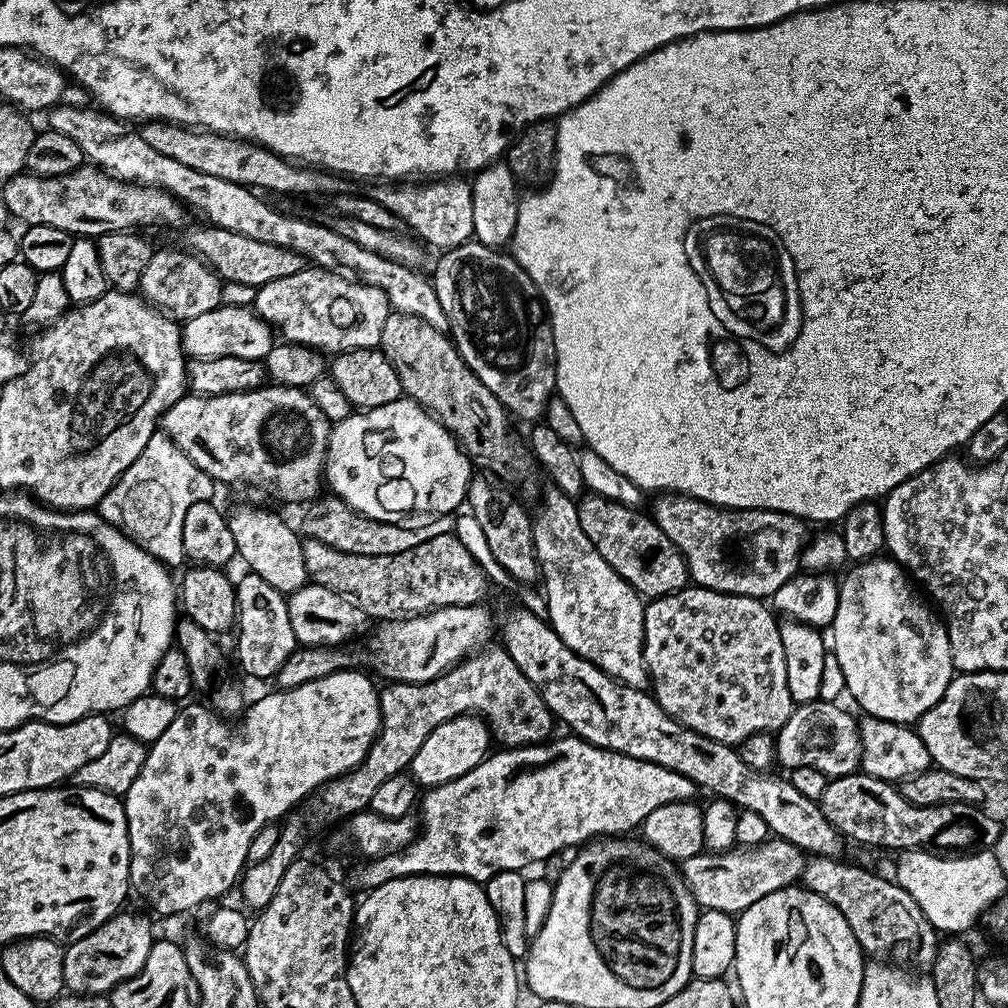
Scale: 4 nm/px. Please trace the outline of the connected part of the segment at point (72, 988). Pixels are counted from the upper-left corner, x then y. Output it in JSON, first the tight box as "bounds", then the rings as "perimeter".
{"bounds":[64,910,154,996],"perimeter":[[[121,910],[111,916],[98,930],[86,938],[71,941],[64,948],[64,986],[69,993],[77,996],[103,996],[111,993],[122,982],[134,978],[154,943],[152,924],[144,916]]]}

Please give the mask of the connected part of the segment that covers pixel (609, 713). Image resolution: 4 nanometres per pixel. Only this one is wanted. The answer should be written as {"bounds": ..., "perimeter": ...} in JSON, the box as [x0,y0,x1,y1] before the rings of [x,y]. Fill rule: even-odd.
{"bounds":[498,608,841,855],"perimeter":[[[528,608],[510,609],[501,620],[499,617],[498,640],[510,658],[514,658],[514,666],[542,694],[553,717],[581,740],[630,758],[666,766],[690,778],[701,789],[709,788],[713,797],[729,800],[737,809],[757,812],[773,837],[798,846],[805,854],[841,855],[841,834],[827,821],[817,801],[794,790],[791,779],[771,776],[773,773],[768,770],[754,770],[742,762],[733,745],[714,742],[682,726],[658,706],[655,695],[620,683],[586,658],[574,654],[543,615],[535,616]]]}

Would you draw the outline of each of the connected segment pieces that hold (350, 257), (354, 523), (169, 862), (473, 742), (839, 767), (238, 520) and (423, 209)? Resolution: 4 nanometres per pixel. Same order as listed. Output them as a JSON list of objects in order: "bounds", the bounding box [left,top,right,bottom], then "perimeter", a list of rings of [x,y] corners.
[{"bounds":[47,106,448,332],"perimeter":[[[57,106],[47,116],[47,127],[51,131],[66,134],[66,138],[74,138],[85,161],[116,180],[125,180],[128,184],[144,184],[147,188],[160,188],[171,196],[176,196],[191,211],[193,208],[194,211],[201,212],[208,219],[205,221],[209,225],[234,230],[234,234],[246,234],[246,238],[258,238],[258,242],[272,242],[274,246],[294,250],[315,267],[353,272],[356,275],[353,277],[359,283],[374,286],[386,294],[392,312],[422,318],[430,322],[434,330],[448,332],[446,310],[442,310],[442,302],[438,302],[436,287],[431,279],[419,276],[421,273],[417,269],[408,268],[390,258],[382,258],[382,254],[374,254],[374,250],[364,250],[362,246],[358,246],[358,242],[342,238],[342,234],[335,232],[327,223],[315,224],[300,216],[287,216],[286,213],[271,208],[263,200],[263,195],[247,188],[245,184],[226,182],[222,178],[214,178],[214,174],[202,174],[202,170],[190,170],[190,166],[182,166],[182,162],[166,158],[166,154],[158,154],[158,150],[152,149],[135,127],[103,110],[92,106]]]},{"bounds":[300,496,456,557],"perimeter":[[[326,496],[317,499],[314,507],[314,514],[308,517],[300,525],[301,533],[311,540],[322,542],[331,546],[332,549],[342,550],[344,553],[362,554],[363,556],[382,557],[390,554],[400,554],[405,550],[420,546],[422,542],[428,542],[439,534],[453,533],[456,528],[456,519],[448,513],[442,516],[435,516],[429,519],[422,528],[402,530],[381,520],[366,519],[359,513],[349,508],[343,500],[333,496]]]},{"bounds":[122,670,380,916],"perimeter":[[[341,670],[334,674],[326,674],[317,680],[299,684],[293,688],[272,690],[269,696],[256,700],[247,705],[242,713],[241,722],[237,728],[231,728],[225,717],[212,711],[207,703],[192,704],[188,702],[177,711],[176,717],[158,740],[148,744],[146,762],[142,762],[142,770],[138,770],[138,778],[130,782],[130,790],[122,797],[126,822],[128,823],[128,837],[130,838],[130,870],[128,879],[131,887],[153,908],[164,916],[172,916],[175,912],[188,912],[207,900],[216,900],[228,891],[237,887],[238,881],[248,864],[250,842],[254,842],[254,834],[262,830],[262,826],[279,821],[287,817],[305,796],[315,793],[326,782],[345,776],[354,770],[366,758],[370,746],[376,741],[380,732],[380,693],[377,685],[372,685],[371,675],[363,676],[353,670]]]},{"bounds":[410,714,490,789],"perimeter":[[[475,714],[459,716],[450,722],[442,722],[442,726],[434,726],[430,730],[430,738],[418,746],[418,754],[414,754],[410,765],[410,775],[421,789],[437,788],[454,778],[462,778],[474,766],[478,766],[489,755],[490,729],[481,717]]]},{"bounds":[776,699,861,779],"perimeter":[[[822,699],[793,707],[790,718],[776,737],[776,761],[786,770],[812,766],[831,779],[855,773],[861,760],[859,721],[837,701]]]},{"bounds":[228,508,309,594],"perimeter":[[[240,508],[228,516],[228,525],[230,534],[234,534],[237,557],[248,563],[248,572],[258,574],[258,578],[270,582],[274,590],[285,594],[294,593],[309,583],[301,537],[297,529],[292,529],[278,513],[263,512],[260,508]]]},{"bounds":[370,178,474,250],"perimeter":[[[444,178],[439,182],[424,182],[421,188],[400,188],[404,186],[376,186],[370,195],[382,206],[392,211],[402,224],[413,228],[425,245],[433,244],[439,250],[456,248],[473,239],[474,213],[472,186],[464,178]]]}]

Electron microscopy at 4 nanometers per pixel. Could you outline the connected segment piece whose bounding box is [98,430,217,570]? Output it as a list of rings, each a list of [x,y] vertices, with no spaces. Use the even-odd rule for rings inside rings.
[[[158,430],[150,442],[146,442],[146,450],[142,450],[142,454],[130,462],[116,484],[101,498],[98,511],[103,520],[111,520],[119,532],[125,532],[155,560],[176,570],[186,560],[182,546],[182,522],[186,519],[186,510],[190,510],[194,502],[212,500],[215,487],[217,485],[212,477],[194,466],[194,462],[190,462],[190,458],[178,450],[174,441]]]

